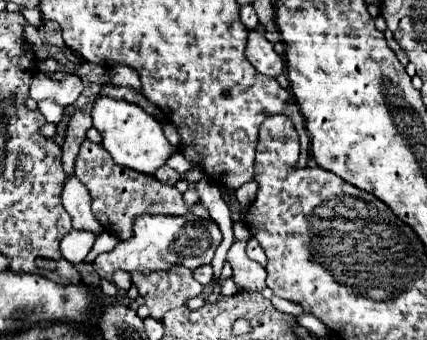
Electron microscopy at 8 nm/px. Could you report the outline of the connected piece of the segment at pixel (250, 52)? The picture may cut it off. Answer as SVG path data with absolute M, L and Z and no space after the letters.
M257 30L249 32L249 38L247 38L247 58L261 74L267 74L271 78L277 78L279 74L285 72L283 56L277 54L273 44L263 34L259 34Z

